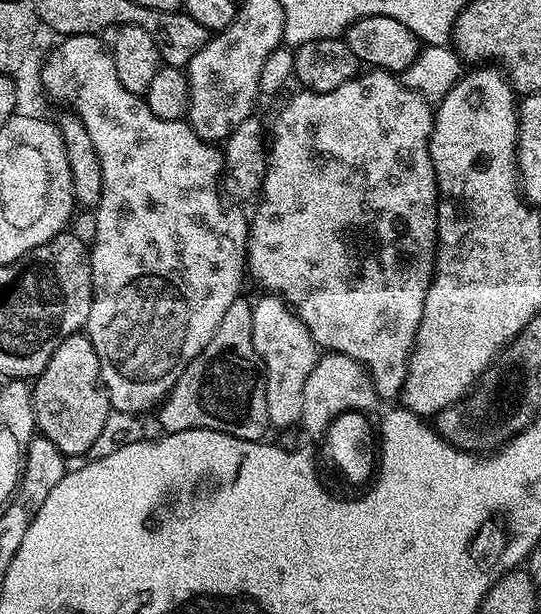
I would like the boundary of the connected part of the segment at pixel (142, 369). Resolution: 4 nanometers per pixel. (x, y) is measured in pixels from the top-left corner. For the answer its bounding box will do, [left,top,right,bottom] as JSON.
[43,35,249,414]

